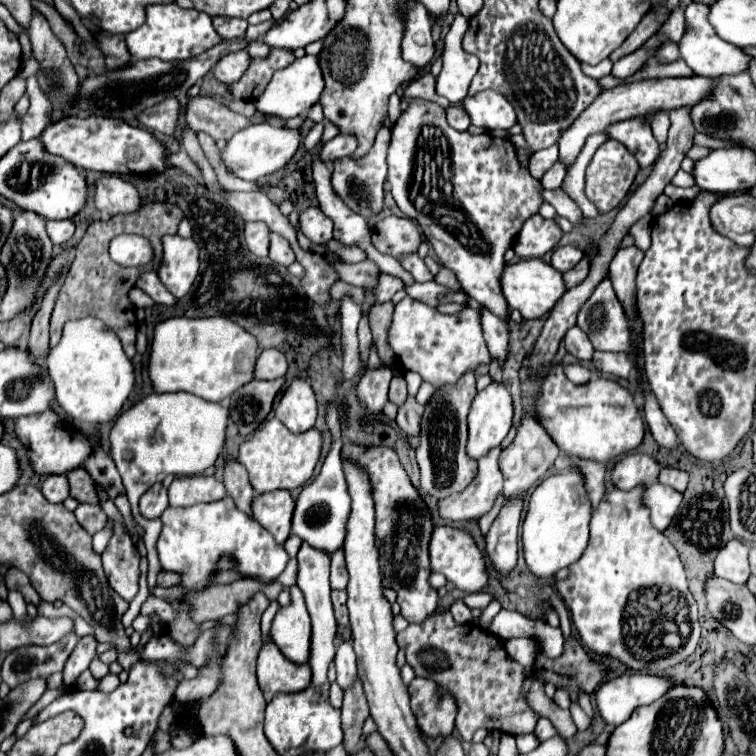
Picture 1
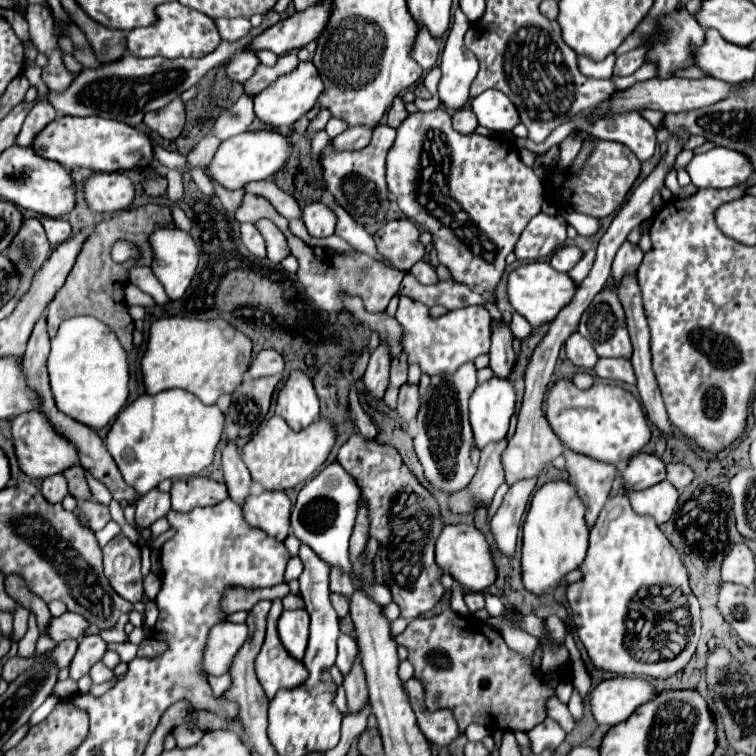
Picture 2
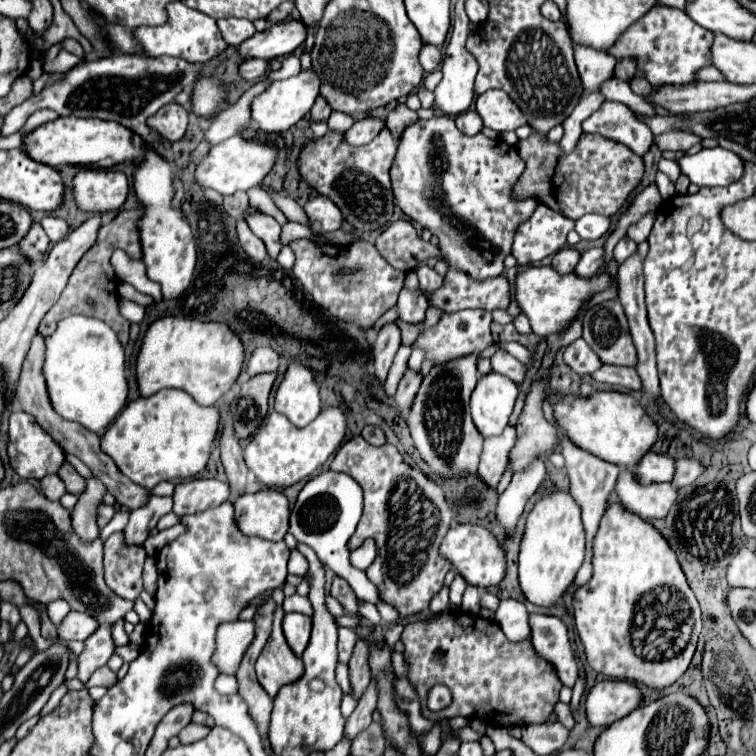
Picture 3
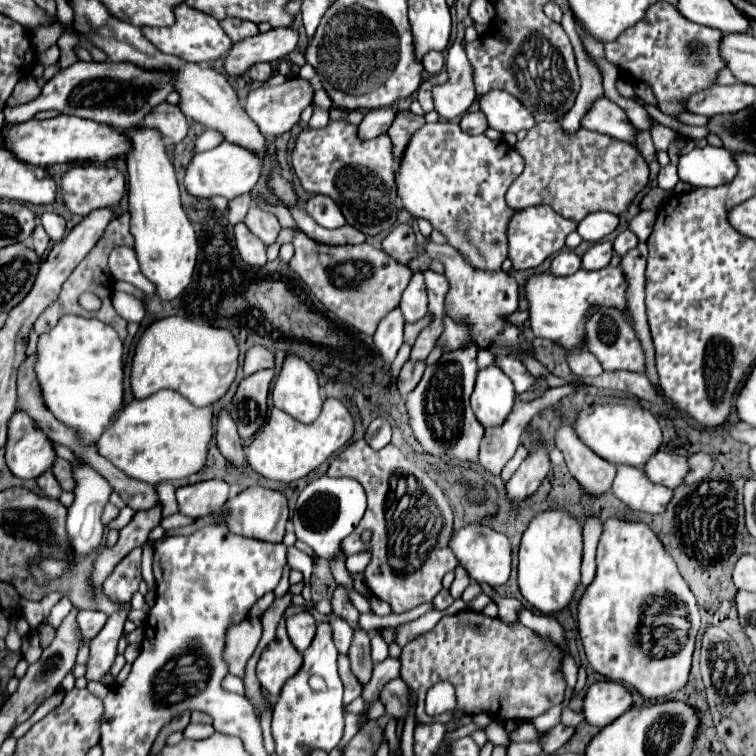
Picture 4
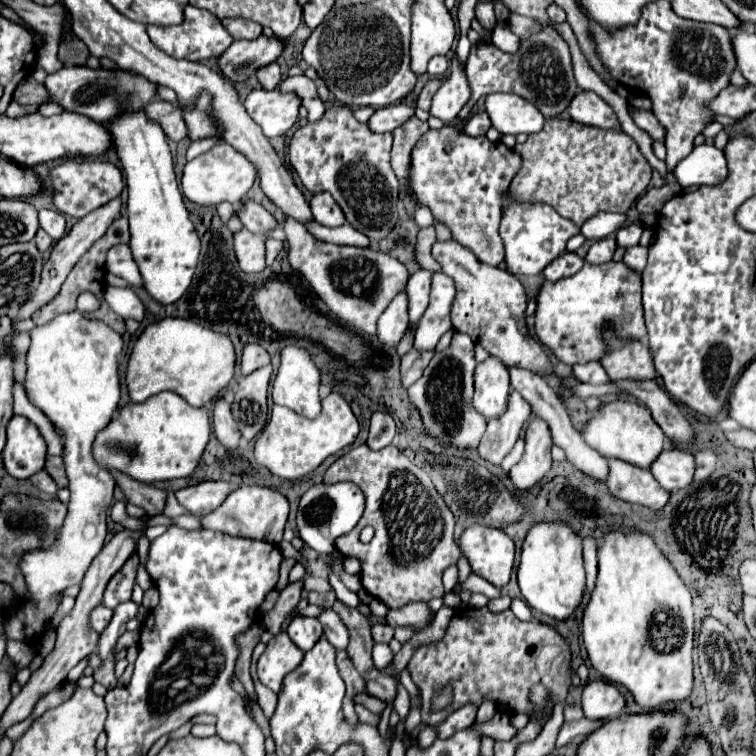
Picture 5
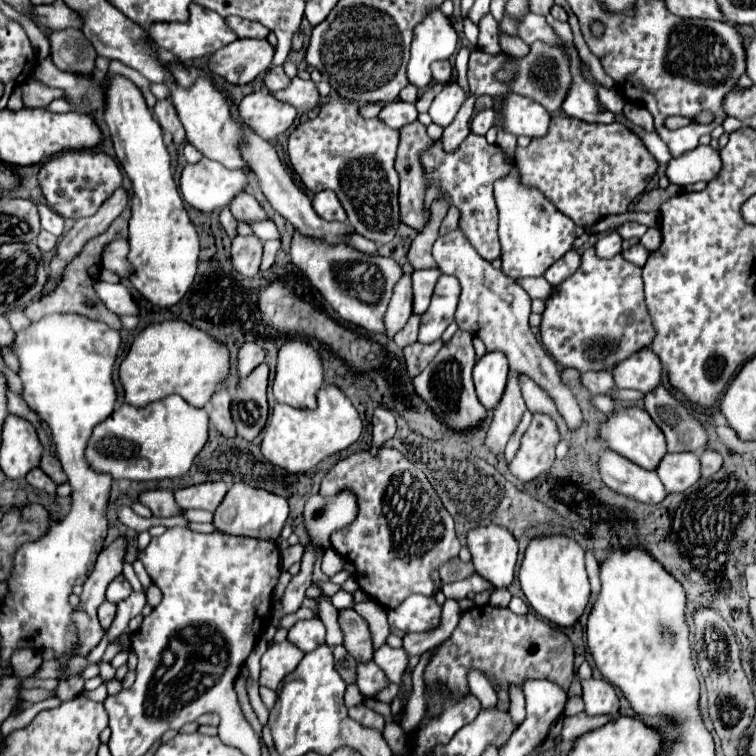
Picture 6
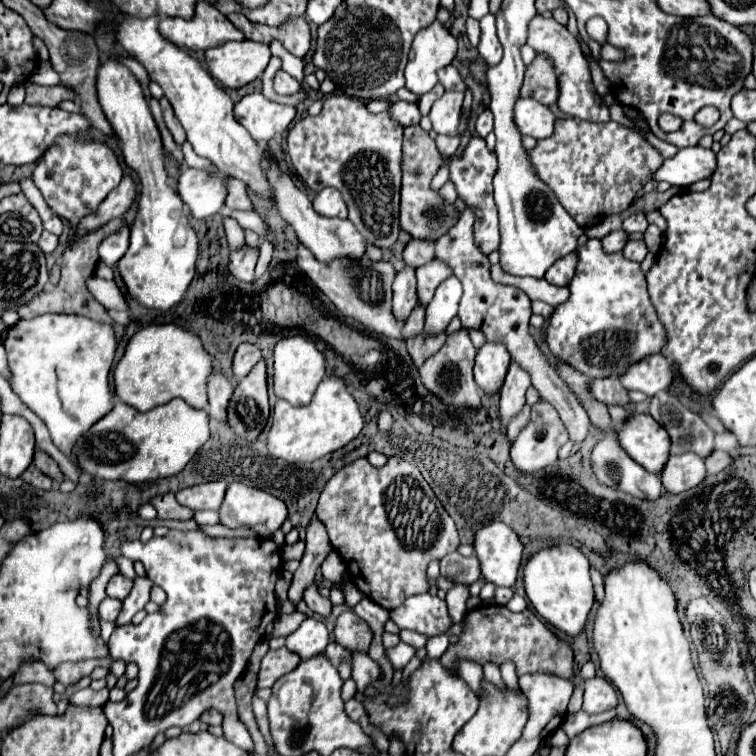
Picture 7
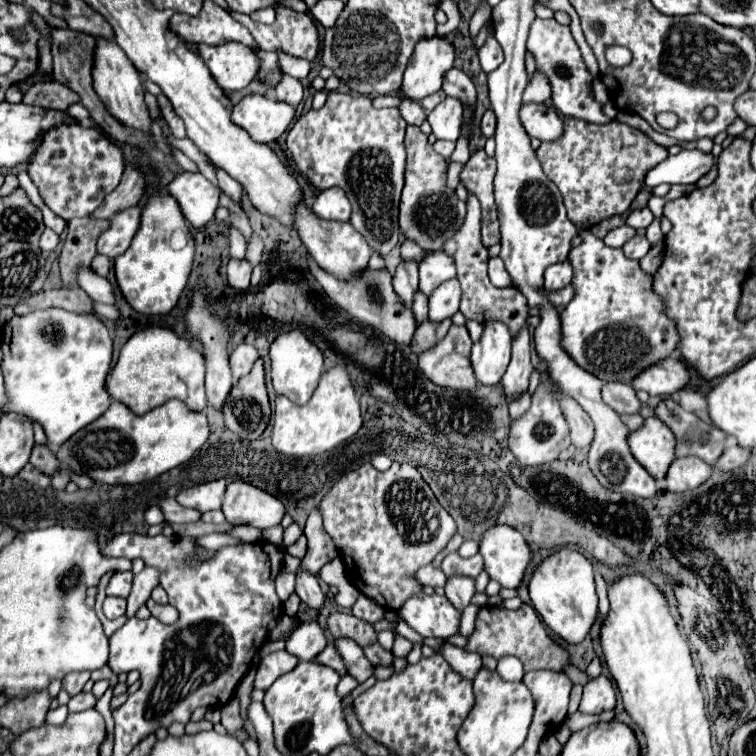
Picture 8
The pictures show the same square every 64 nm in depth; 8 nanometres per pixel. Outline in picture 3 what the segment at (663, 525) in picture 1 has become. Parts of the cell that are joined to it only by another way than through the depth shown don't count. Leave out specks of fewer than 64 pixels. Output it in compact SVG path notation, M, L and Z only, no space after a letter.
M632 470L620 472L616 480L616 494L620 502L640 518L664 518L676 502L676 488L672 484L642 486Z

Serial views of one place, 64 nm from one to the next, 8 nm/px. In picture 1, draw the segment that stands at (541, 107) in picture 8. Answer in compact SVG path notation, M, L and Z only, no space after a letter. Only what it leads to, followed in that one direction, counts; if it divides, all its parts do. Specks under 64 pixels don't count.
M484 90L476 96L468 96L462 106L470 114L474 126L484 126L488 130L510 130L516 124L516 112L500 92Z

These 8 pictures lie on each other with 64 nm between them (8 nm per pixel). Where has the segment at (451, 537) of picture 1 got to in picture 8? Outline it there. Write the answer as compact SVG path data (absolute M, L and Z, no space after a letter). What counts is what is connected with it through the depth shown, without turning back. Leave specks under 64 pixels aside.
M512 526L490 528L480 544L484 570L504 588L518 588L532 560L532 548Z

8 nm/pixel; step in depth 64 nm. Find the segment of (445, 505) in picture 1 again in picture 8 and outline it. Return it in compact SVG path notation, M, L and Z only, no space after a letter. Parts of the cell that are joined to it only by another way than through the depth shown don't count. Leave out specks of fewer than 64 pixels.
M520 328L520 332L514 336L512 342L512 362L502 378L506 396L518 396L528 388L528 378L532 372L532 344L530 344L530 330Z

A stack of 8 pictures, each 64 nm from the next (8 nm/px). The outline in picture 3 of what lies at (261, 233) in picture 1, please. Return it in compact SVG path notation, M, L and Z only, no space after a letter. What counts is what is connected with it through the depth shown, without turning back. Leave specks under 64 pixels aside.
M238 220L236 230L238 230L238 240L240 240L242 250L244 250L252 260L264 260L264 258L266 258L266 246L264 246L264 242L248 228L246 220Z

